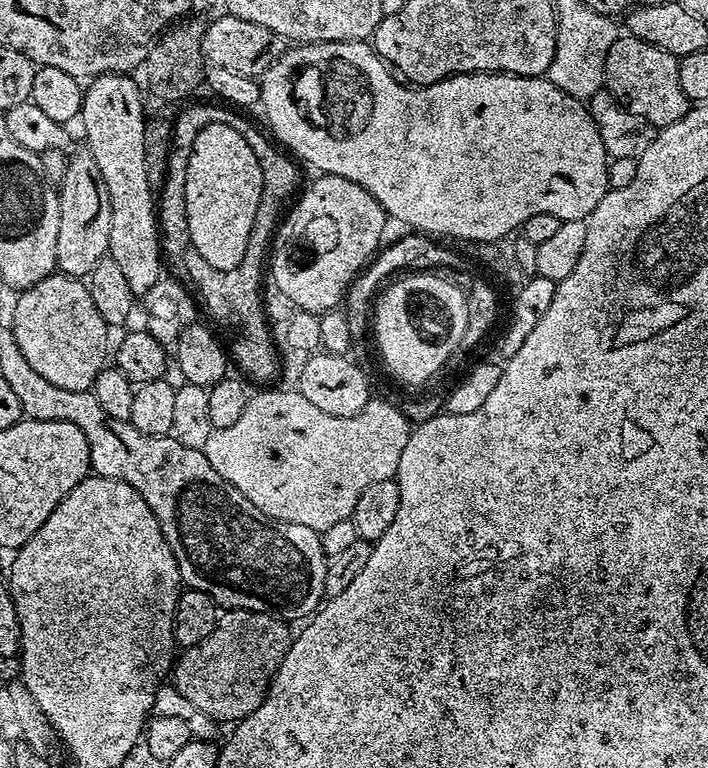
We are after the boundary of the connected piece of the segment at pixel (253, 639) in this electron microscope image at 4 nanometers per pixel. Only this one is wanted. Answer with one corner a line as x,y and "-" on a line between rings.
240,612
233,620
224,620
209,631
208,637
193,648
185,648
179,653
180,661
172,672
172,680
176,683
176,692
196,712
209,716
212,720
245,720
250,713
264,700
268,686
276,668
282,662
290,643
290,632
283,623
267,616
257,616
254,612

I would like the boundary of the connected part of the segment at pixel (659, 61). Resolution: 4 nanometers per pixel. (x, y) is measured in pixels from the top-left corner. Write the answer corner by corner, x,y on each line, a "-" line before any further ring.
620,38
610,46
604,59
602,88
617,100
615,103
625,113
628,111
630,115
653,124
653,129
659,130
678,122
690,107
689,101
681,94
677,74
677,57
651,48
648,44
641,44
638,40

